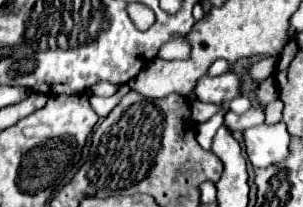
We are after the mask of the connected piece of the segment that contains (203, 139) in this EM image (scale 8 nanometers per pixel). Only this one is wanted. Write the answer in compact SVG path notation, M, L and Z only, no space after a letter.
M223 106L223 110L221 110L219 114L211 116L207 122L199 124L199 128L197 128L197 142L201 144L203 150L211 150L211 140L213 140L215 132L219 130L219 126L223 124L223 116L225 116L225 112L227 112L227 108Z

